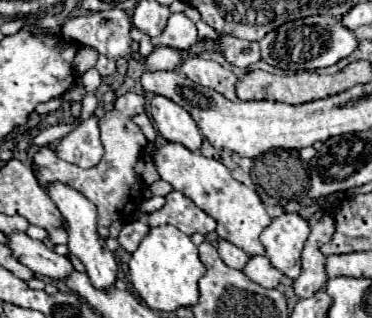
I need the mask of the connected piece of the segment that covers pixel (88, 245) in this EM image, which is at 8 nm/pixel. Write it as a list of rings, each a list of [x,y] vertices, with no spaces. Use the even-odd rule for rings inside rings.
[[[61,181],[49,183],[47,185],[47,193],[49,193],[51,201],[57,205],[57,209],[63,215],[63,219],[69,225],[69,229],[67,229],[69,231],[67,247],[85,265],[87,275],[91,277],[91,283],[95,287],[99,287],[99,289],[105,289],[105,287],[113,285],[115,283],[115,275],[117,275],[117,263],[115,263],[113,253],[107,249],[105,239],[97,233],[97,209],[95,209],[95,205],[83,193],[79,193],[77,189],[73,189],[71,185],[65,185]]]

